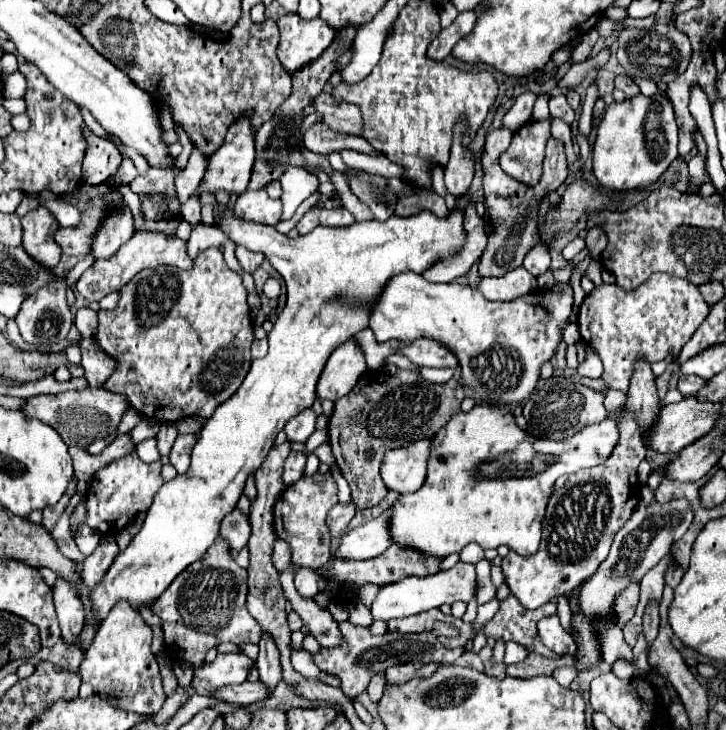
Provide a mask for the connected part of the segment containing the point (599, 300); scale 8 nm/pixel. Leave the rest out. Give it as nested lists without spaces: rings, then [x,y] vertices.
[[[654,273],[632,291],[624,291],[618,285],[596,287],[580,305],[578,329],[584,343],[590,345],[604,363],[604,383],[626,393],[638,355],[644,355],[650,363],[664,361],[668,355],[680,355],[680,349],[708,313],[710,307],[696,285],[666,273]]]

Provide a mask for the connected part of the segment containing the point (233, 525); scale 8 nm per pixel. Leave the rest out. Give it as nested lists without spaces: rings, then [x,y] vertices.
[[[238,509],[228,513],[222,519],[220,535],[230,543],[232,549],[242,549],[248,543],[250,537],[250,521],[246,515],[242,515]]]

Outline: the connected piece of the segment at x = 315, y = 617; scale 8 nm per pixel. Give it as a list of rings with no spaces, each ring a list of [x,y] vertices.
[[[294,569],[280,571],[280,585],[284,589],[286,601],[302,617],[304,625],[308,627],[308,631],[316,637],[316,641],[322,647],[332,647],[342,641],[342,635],[338,631],[338,623],[332,619],[332,615],[328,611],[322,613],[312,599],[302,599],[298,591],[294,589]]]

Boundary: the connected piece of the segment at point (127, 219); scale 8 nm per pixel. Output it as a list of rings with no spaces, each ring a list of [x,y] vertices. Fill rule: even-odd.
[[[128,207],[116,209],[104,225],[100,225],[100,233],[96,233],[96,243],[92,245],[96,259],[112,257],[120,245],[124,245],[134,233],[134,217]]]

